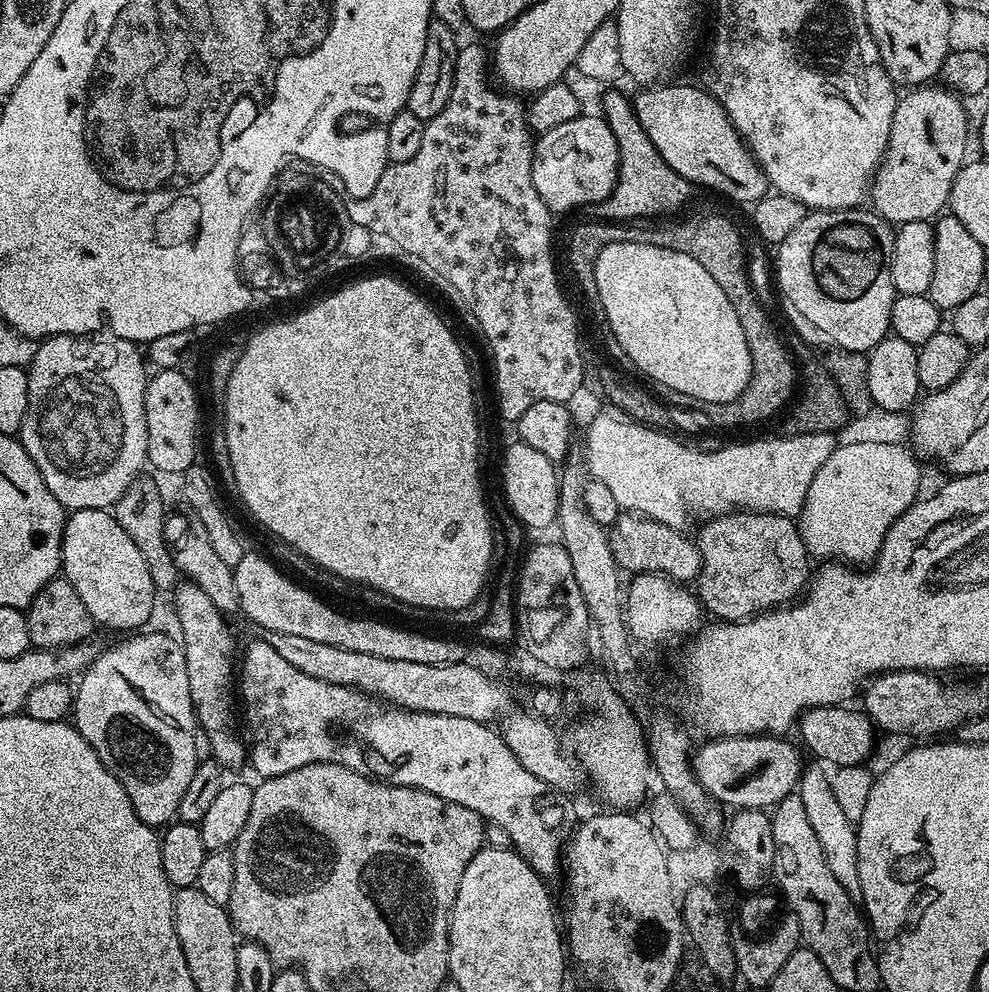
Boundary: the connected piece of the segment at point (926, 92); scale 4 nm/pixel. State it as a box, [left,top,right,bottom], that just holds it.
[871,86,968,226]

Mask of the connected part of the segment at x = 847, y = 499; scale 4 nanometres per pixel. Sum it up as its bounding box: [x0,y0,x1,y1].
[798,442,920,566]

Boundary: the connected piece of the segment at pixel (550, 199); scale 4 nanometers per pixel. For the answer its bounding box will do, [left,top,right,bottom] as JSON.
[532,115,618,214]

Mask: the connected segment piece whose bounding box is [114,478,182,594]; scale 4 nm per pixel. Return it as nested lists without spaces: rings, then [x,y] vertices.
[[[137,478],[132,481],[130,487],[118,498],[114,506],[114,515],[118,526],[134,538],[134,546],[146,558],[146,566],[150,570],[150,578],[154,582],[157,593],[171,593],[181,583],[182,573],[176,567],[176,558],[173,549],[168,548],[168,536],[164,533],[164,496],[160,488],[152,480]]]

